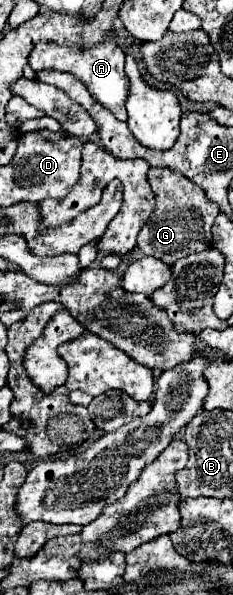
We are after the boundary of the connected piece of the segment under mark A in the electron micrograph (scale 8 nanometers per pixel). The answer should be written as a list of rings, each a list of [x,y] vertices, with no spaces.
[[[105,39],[93,47],[89,47],[89,45],[87,47],[77,47],[77,45],[65,47],[65,45],[53,43],[53,41],[39,41],[29,55],[29,65],[33,67],[33,71],[55,69],[55,71],[67,71],[67,73],[75,75],[77,79],[81,79],[87,85],[93,99],[97,99],[103,107],[107,107],[119,121],[127,121],[125,101],[127,101],[127,93],[129,93],[129,81],[123,71],[125,53],[113,41]]]

